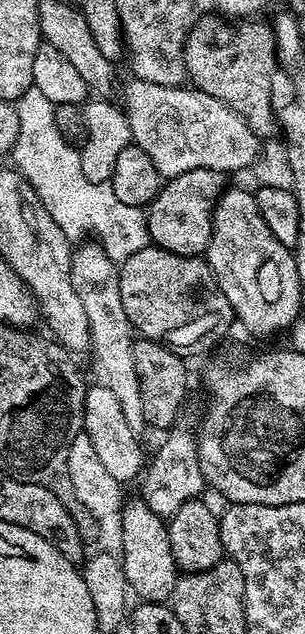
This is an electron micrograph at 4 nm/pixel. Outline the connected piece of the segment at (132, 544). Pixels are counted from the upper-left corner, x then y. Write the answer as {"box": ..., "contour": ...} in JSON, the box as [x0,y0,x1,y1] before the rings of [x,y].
{"box":[120,498,180,604],"contour":[[[141,498],[127,499],[121,509],[123,518],[123,544],[120,551],[122,569],[126,575],[127,585],[138,595],[137,599],[151,604],[169,601],[172,590],[180,575],[178,563],[172,558],[172,542],[168,542],[167,521],[158,516],[145,504]]]}

